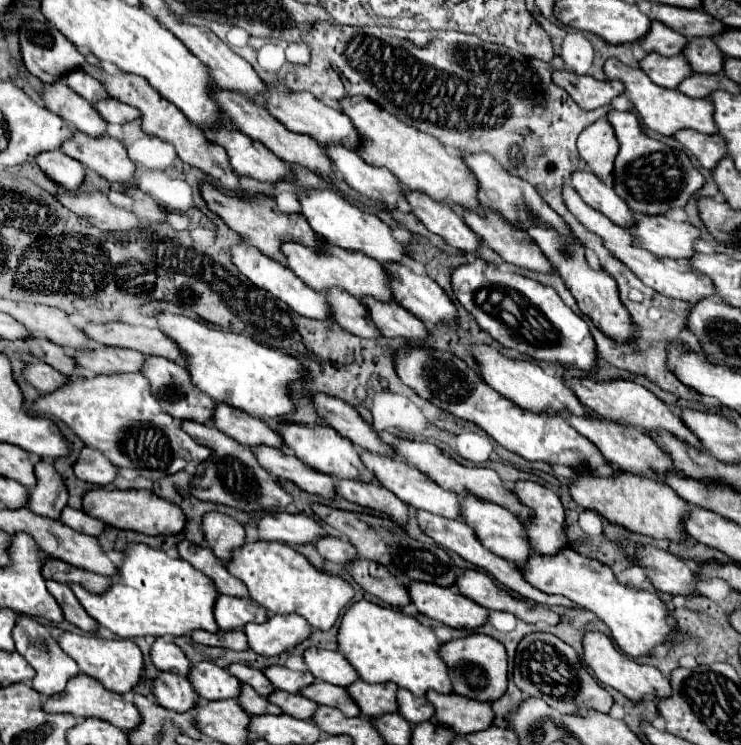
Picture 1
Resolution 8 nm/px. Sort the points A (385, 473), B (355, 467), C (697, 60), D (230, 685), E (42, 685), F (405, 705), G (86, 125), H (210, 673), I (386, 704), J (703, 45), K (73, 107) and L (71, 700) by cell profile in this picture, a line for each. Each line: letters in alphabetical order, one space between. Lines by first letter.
A
B
C J
D H
E
F
G K
I
L

